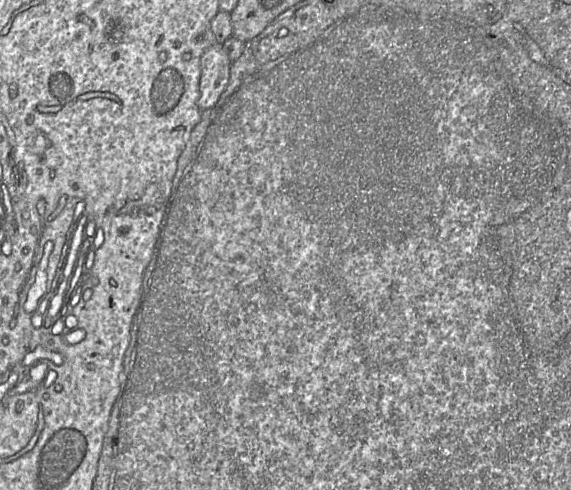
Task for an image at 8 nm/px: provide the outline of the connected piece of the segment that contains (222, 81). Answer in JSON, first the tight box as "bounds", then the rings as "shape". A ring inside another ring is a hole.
{"bounds":[198,43,231,110],"shape":[[[215,43],[207,48],[200,58],[200,81],[198,106],[201,110],[217,105],[230,78],[231,60],[222,44]]]}

